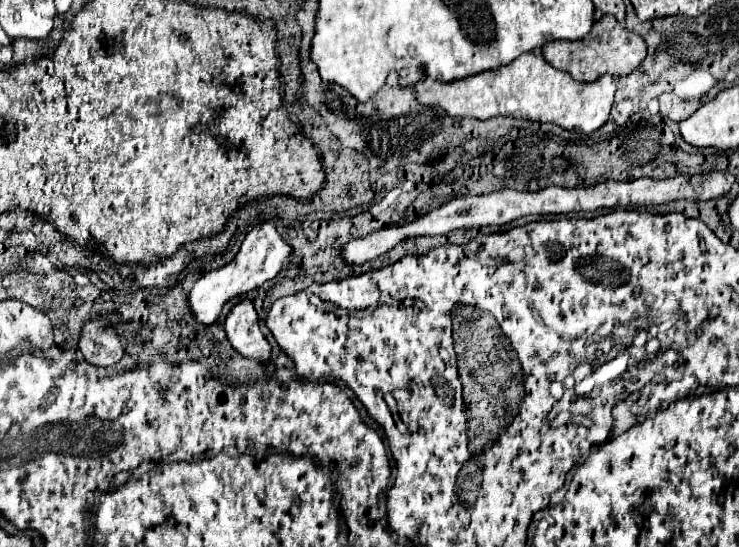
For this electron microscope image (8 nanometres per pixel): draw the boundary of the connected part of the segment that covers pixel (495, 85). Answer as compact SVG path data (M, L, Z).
M529 52L511 62L509 66L501 66L501 70L491 70L487 74L477 74L473 78L465 78L463 82L451 82L445 86L443 82L425 80L415 86L417 100L425 106L441 106L447 114L455 118L475 118L487 120L493 116L511 116L539 122L553 122L565 130L593 132L601 128L611 112L615 98L617 82L613 76L601 76L593 84L575 82L567 72L553 68L541 52Z

